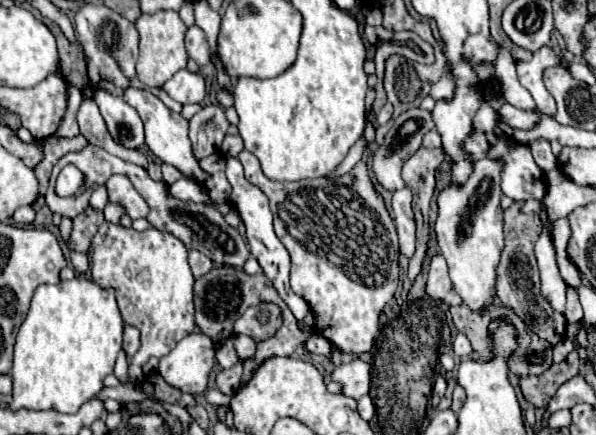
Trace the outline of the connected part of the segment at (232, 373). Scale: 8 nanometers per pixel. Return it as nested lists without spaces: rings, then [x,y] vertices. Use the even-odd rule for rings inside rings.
[[[242,361],[232,365],[230,369],[222,369],[216,373],[216,387],[224,395],[232,395],[236,391],[236,387],[240,385],[240,381],[242,381]]]

